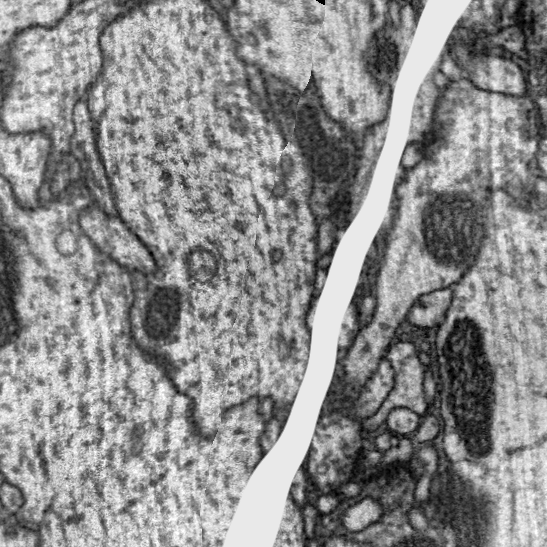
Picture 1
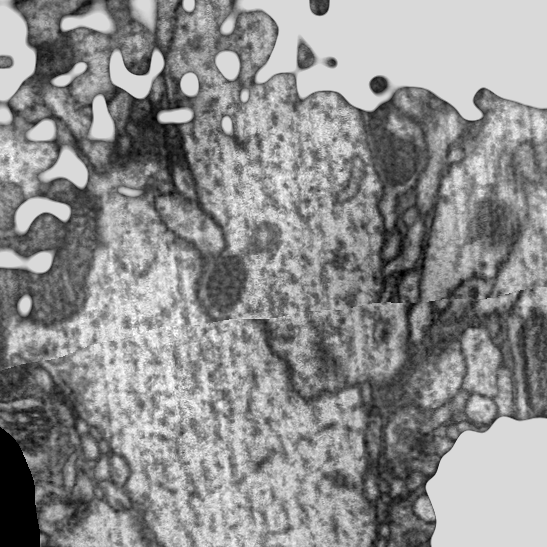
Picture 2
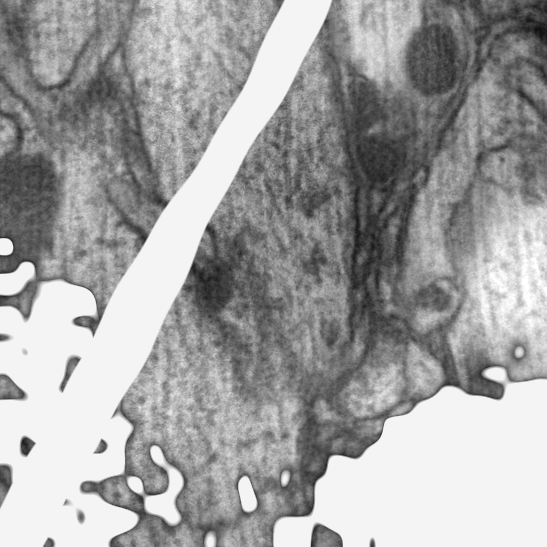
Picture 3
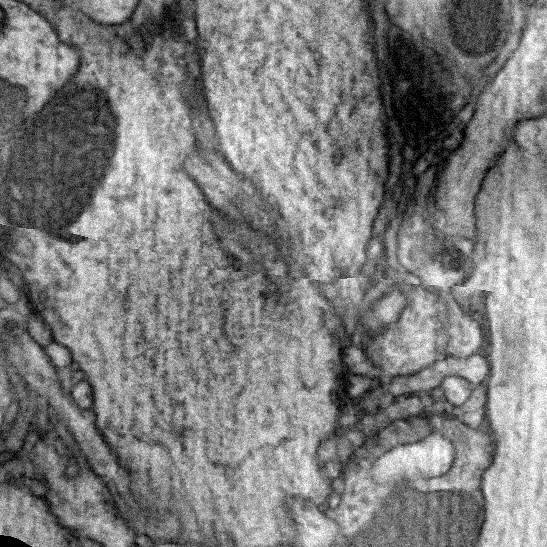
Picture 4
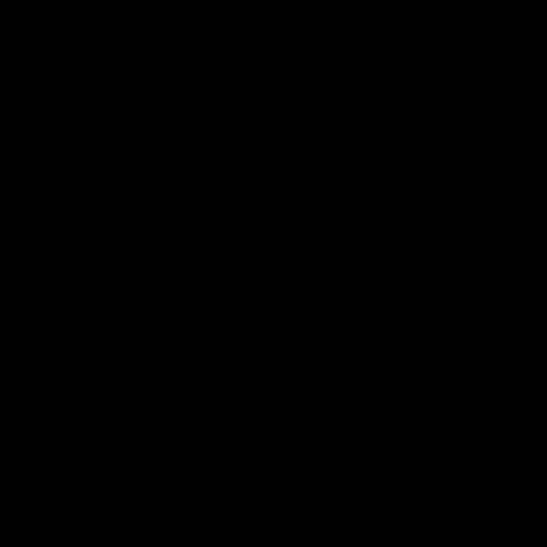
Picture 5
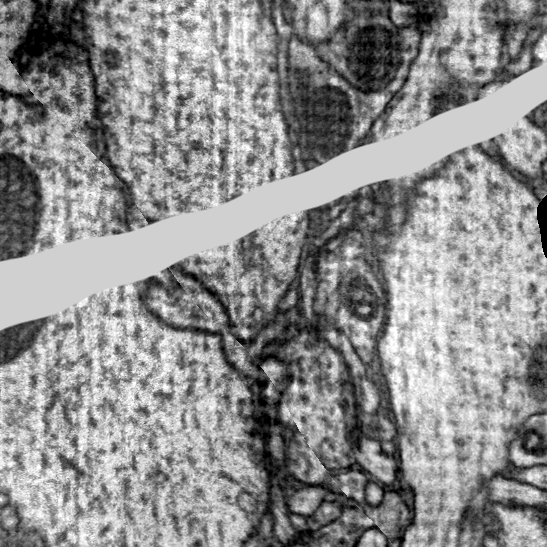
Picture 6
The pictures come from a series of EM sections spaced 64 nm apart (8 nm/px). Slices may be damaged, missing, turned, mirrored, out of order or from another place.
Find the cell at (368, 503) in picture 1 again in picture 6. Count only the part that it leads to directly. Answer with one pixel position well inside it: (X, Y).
(372, 546)

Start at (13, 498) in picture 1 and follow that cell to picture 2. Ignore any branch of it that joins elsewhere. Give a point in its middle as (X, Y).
(121, 472)

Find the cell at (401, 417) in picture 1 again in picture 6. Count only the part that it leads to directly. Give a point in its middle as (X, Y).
(369, 455)

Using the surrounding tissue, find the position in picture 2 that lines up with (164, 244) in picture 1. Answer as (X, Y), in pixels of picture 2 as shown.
(231, 218)

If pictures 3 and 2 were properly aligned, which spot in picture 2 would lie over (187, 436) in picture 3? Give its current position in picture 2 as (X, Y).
(242, 430)

